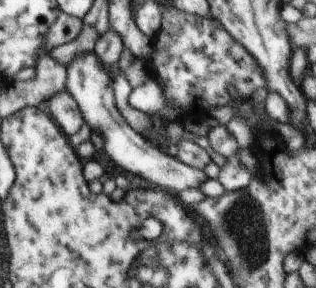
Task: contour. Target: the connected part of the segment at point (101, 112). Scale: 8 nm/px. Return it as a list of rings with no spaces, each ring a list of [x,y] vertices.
[[[90,50],[88,54],[80,54],[76,56],[70,64],[67,66],[67,86],[66,89],[73,95],[74,100],[76,100],[78,106],[81,108],[81,113],[84,122],[90,126],[90,130],[98,132],[104,140],[104,152],[106,156],[116,164],[120,166],[122,170],[134,174],[134,176],[140,176],[144,178],[146,182],[153,184],[153,188],[160,188],[160,190],[168,190],[173,193],[182,192],[183,190],[199,189],[206,182],[208,176],[204,170],[198,170],[198,168],[192,168],[184,162],[180,162],[177,157],[170,156],[166,152],[161,152],[156,146],[152,146],[151,141],[146,140],[142,135],[140,135],[136,130],[130,127],[130,124],[126,122],[126,119],[122,116],[115,103],[115,96],[113,90],[113,80],[110,76],[109,68],[104,68],[104,64],[100,62],[100,58],[96,56],[94,50]]]

